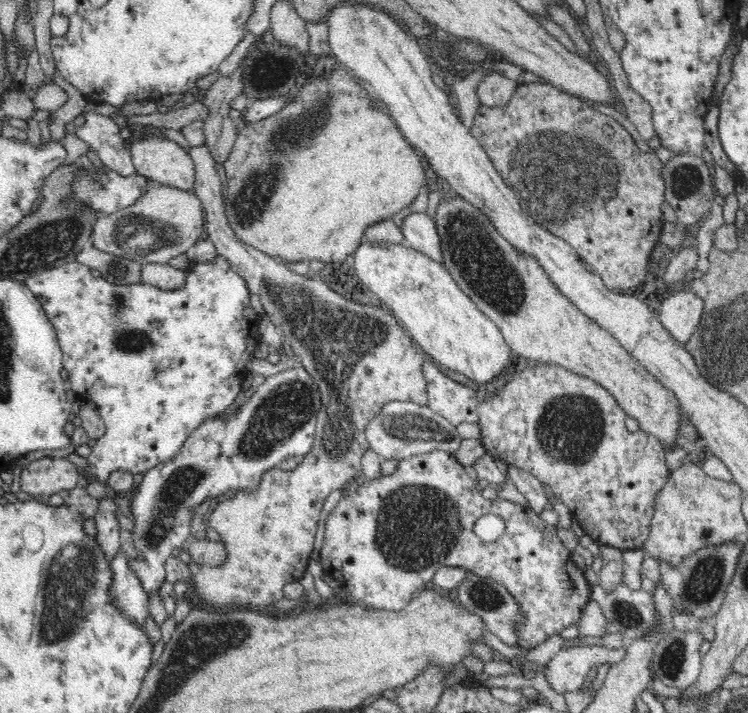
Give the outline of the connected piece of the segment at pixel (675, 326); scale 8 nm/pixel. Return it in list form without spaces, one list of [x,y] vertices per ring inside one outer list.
[[[689,287],[676,288],[671,294],[665,295],[665,299],[660,304],[660,310],[657,313],[657,318],[662,323],[664,328],[667,328],[672,336],[678,342],[686,345],[689,342],[692,334],[697,330],[698,324],[703,316],[704,300]]]

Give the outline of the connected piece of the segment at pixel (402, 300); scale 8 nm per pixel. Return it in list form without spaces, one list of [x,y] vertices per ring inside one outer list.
[[[366,239],[362,240],[352,256],[353,268],[361,282],[380,298],[381,305],[394,316],[419,350],[436,365],[446,370],[454,370],[478,384],[488,384],[502,372],[510,354],[513,353],[511,348],[496,324],[492,323],[473,300],[465,295],[442,263],[413,250],[406,244],[376,244]]]

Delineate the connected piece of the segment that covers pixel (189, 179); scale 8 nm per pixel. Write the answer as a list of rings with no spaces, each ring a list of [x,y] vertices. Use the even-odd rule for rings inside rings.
[[[146,135],[134,140],[130,146],[130,155],[136,173],[144,176],[149,183],[156,186],[168,186],[184,191],[190,191],[195,184],[195,167],[192,157],[185,148],[165,136]]]

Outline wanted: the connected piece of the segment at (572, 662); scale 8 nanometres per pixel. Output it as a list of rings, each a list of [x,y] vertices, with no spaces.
[[[602,645],[574,646],[564,648],[552,658],[544,670],[546,680],[557,693],[564,694],[579,690],[588,674],[600,665],[620,663],[626,652],[624,648],[609,650]]]

